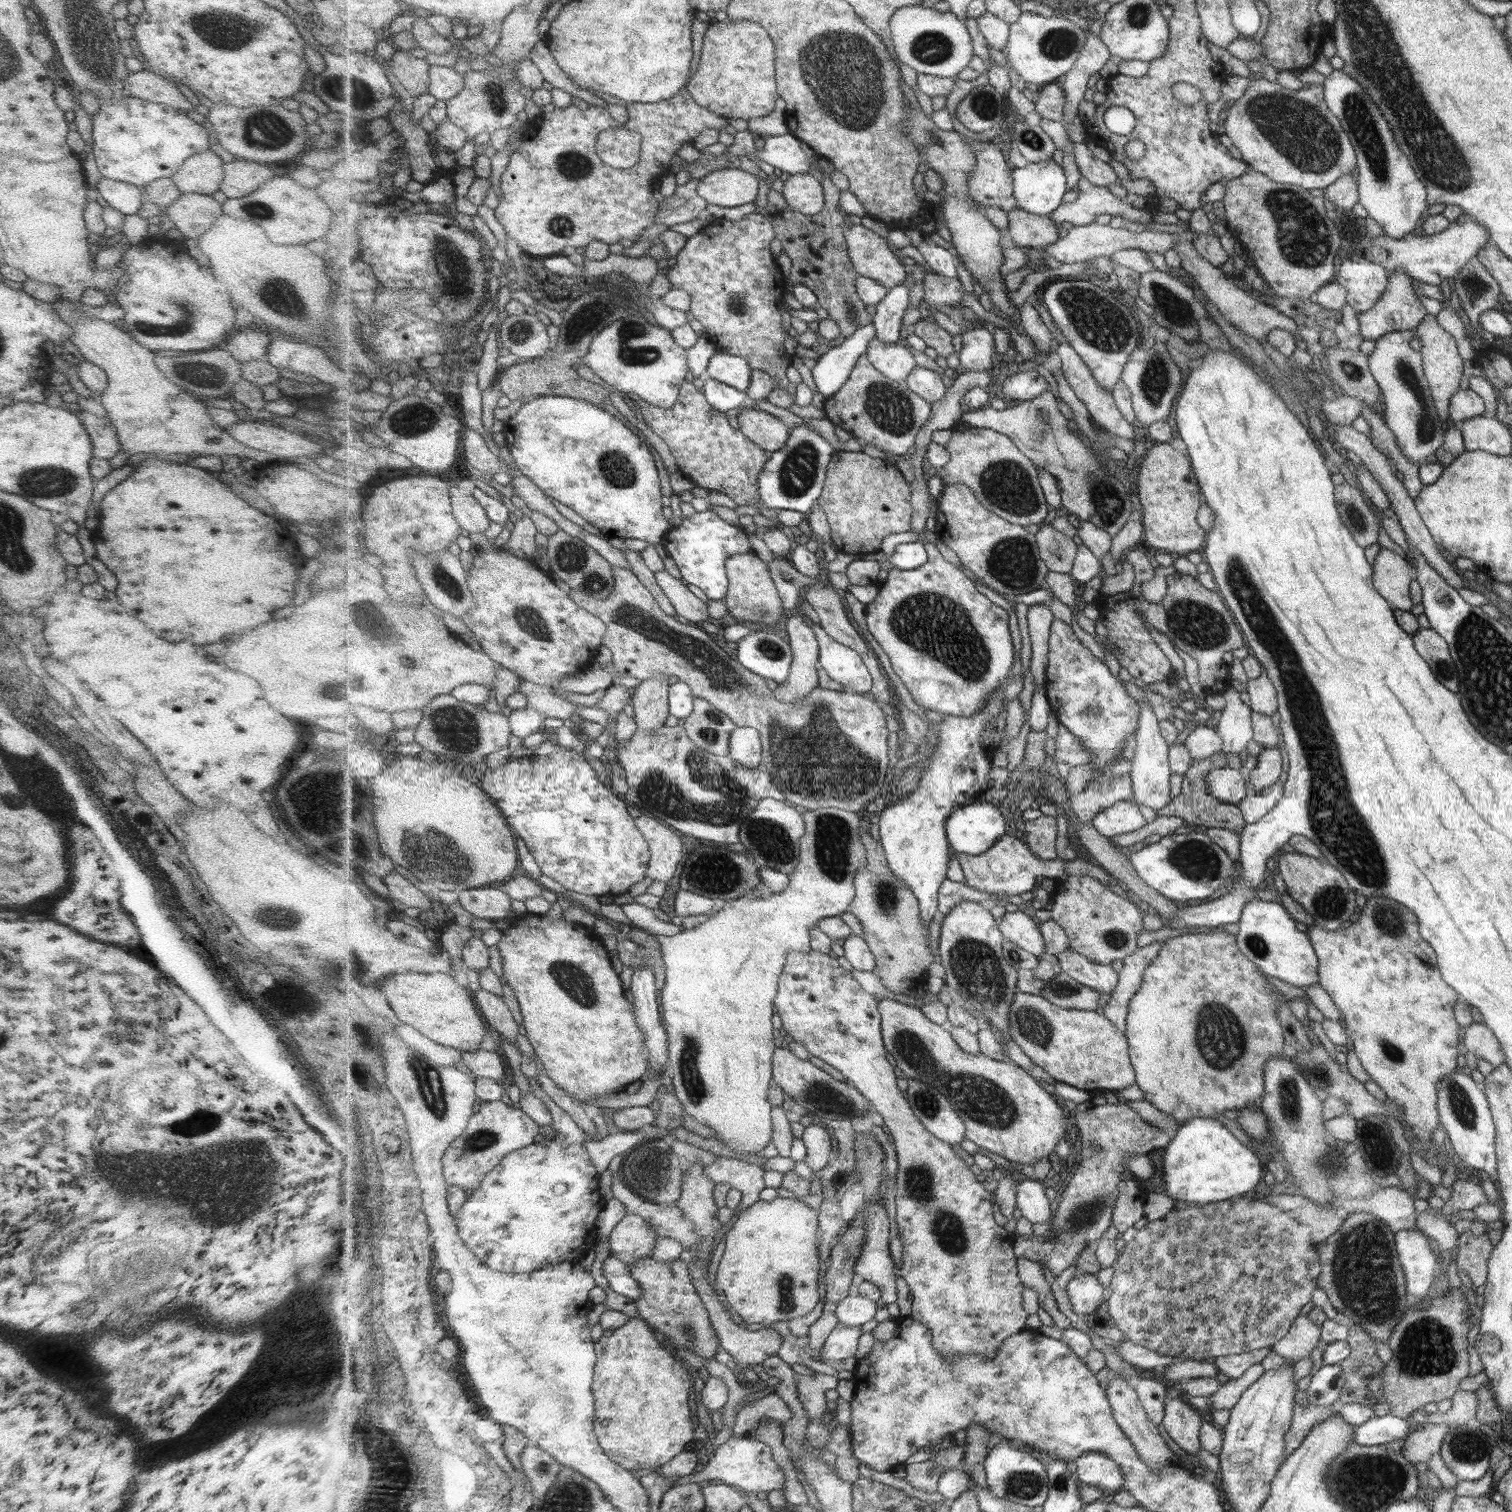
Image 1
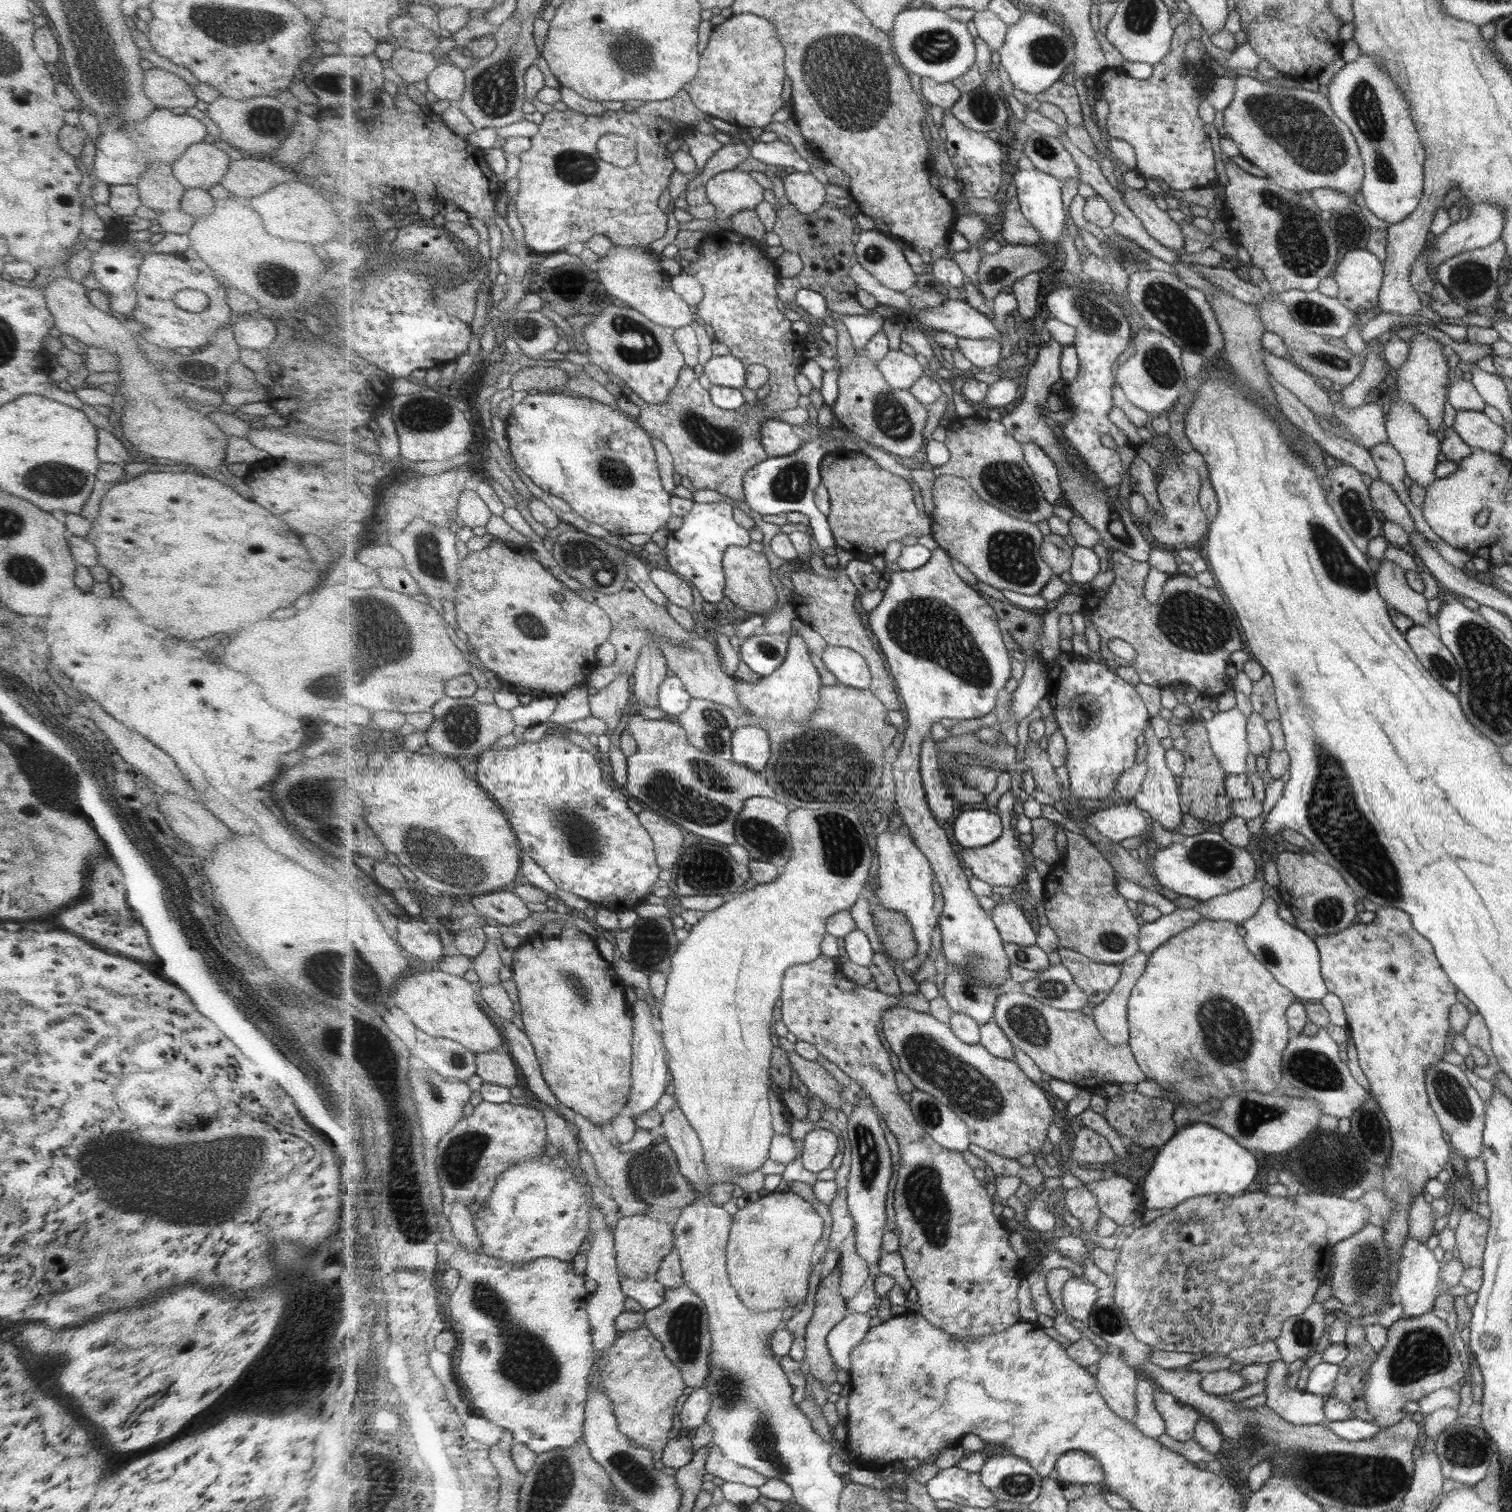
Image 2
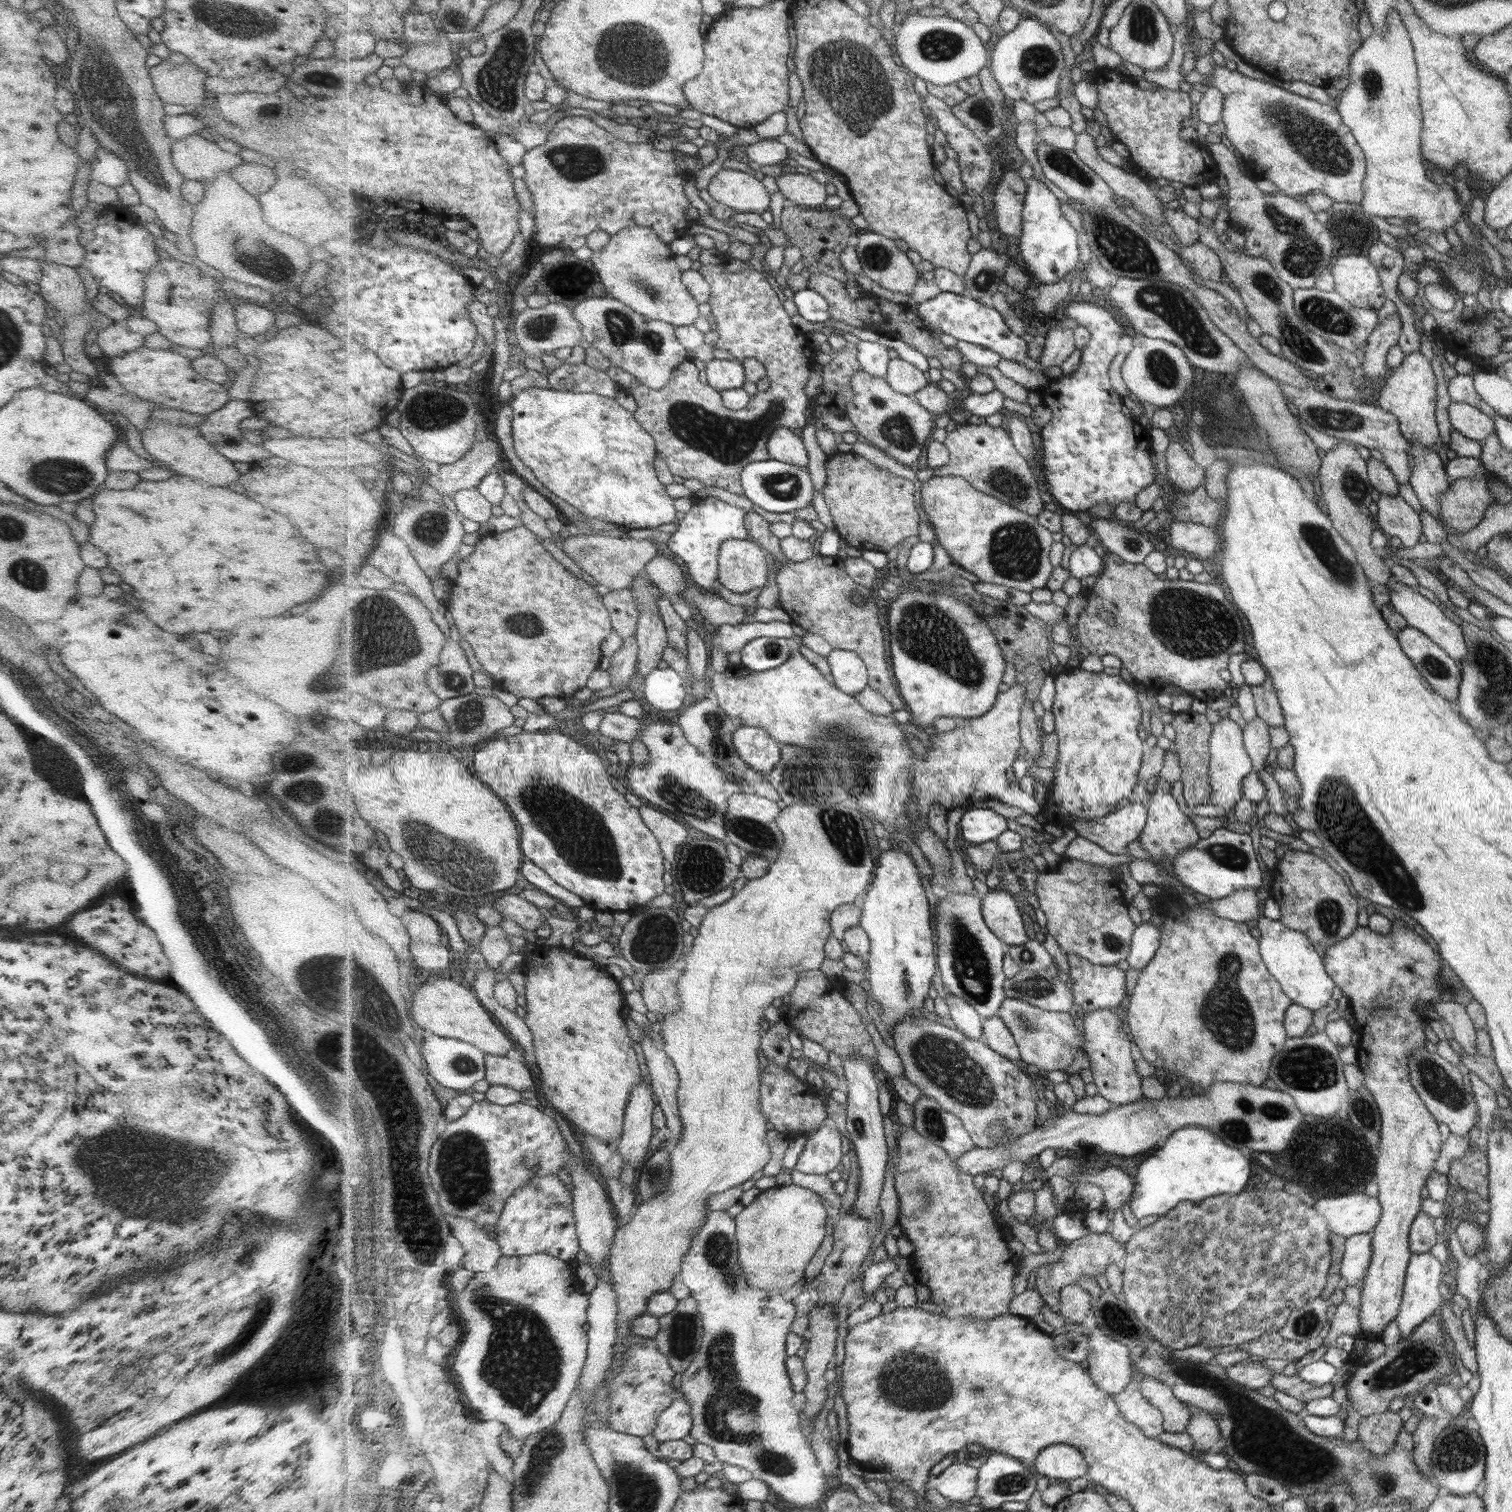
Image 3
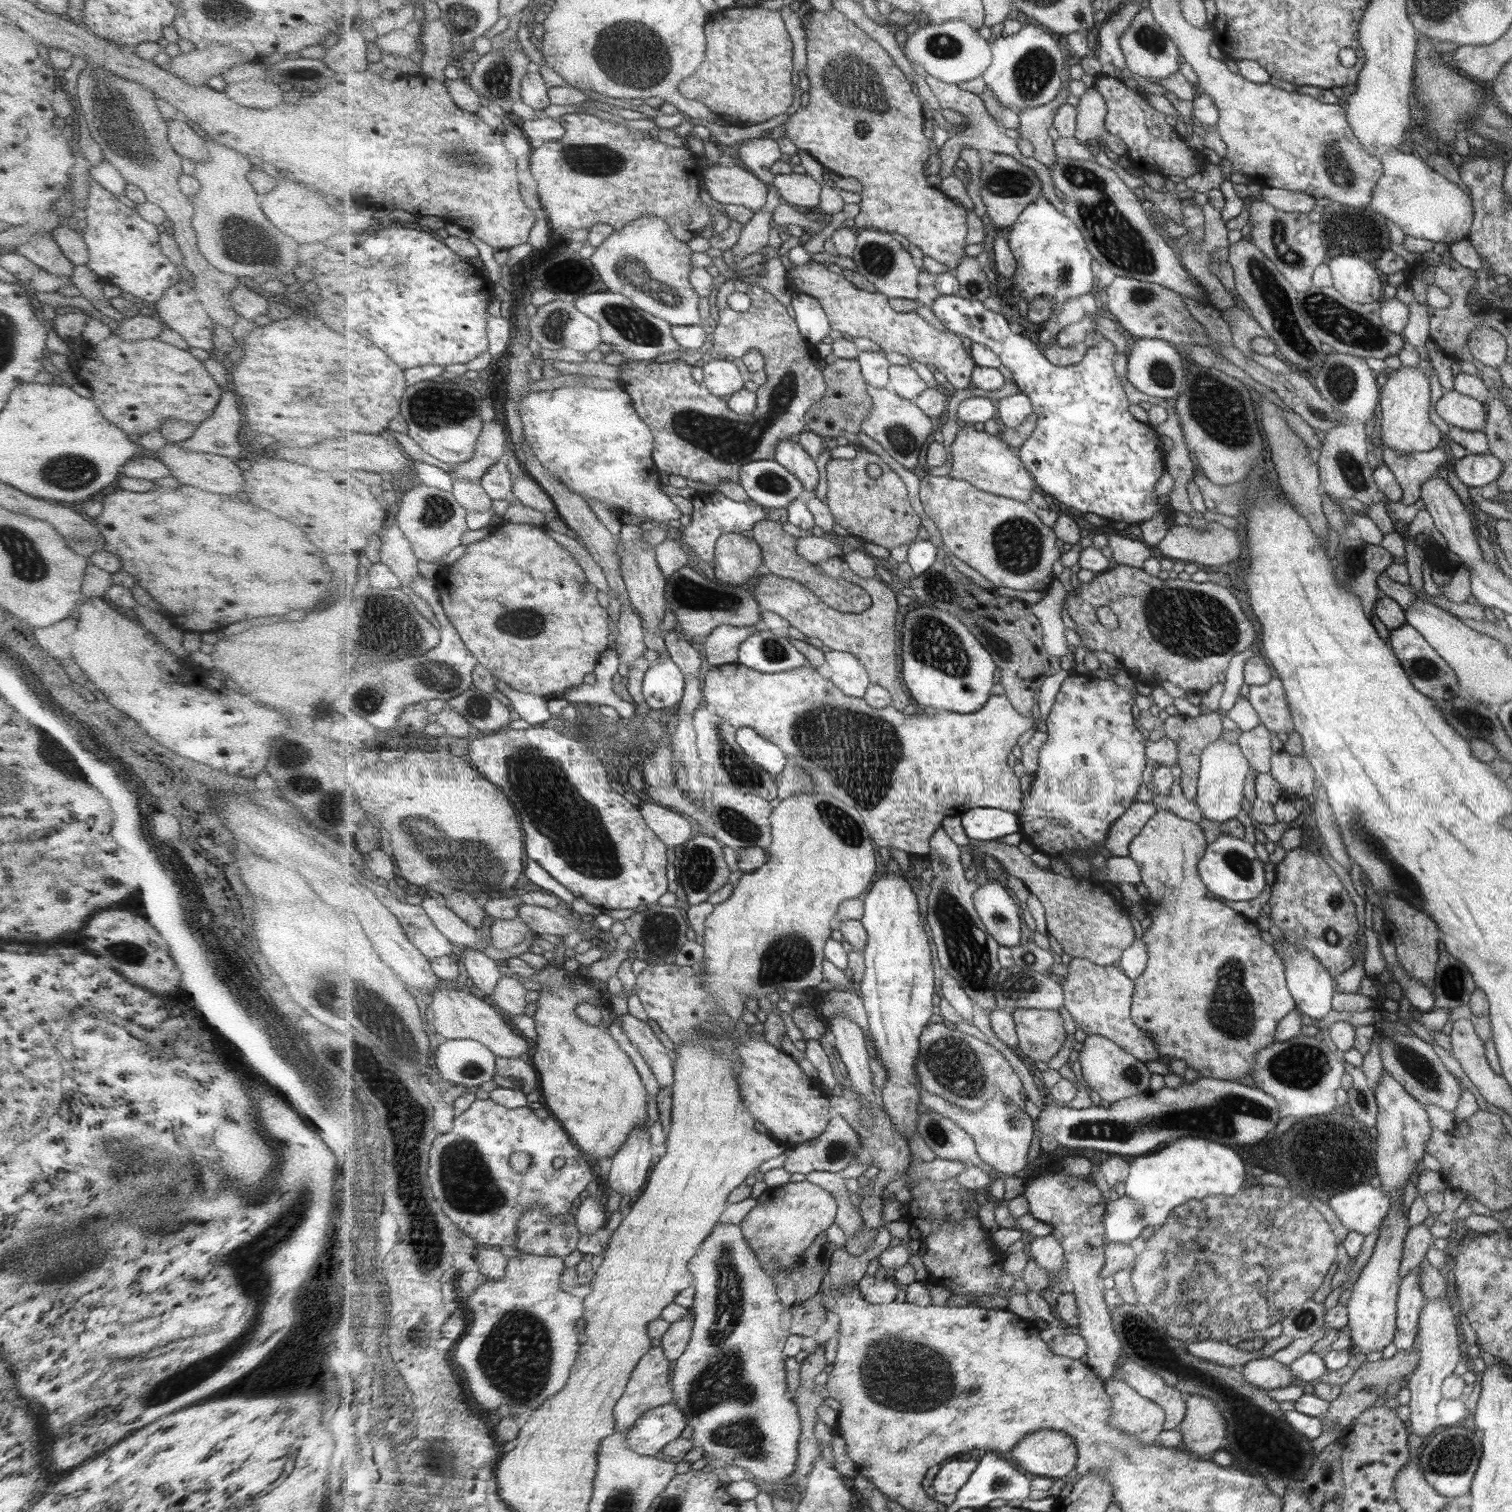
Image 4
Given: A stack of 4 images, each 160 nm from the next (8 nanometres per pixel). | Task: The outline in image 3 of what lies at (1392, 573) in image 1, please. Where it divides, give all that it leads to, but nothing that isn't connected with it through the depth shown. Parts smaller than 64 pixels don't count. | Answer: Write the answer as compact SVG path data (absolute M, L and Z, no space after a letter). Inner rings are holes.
M1392 579L1387 580L1385 586L1389 589L1388 603L1400 614L1409 627L1422 631L1427 638L1430 638L1436 645L1439 645L1452 659L1457 662L1460 668L1460 662L1466 655L1466 646L1463 642L1462 631L1456 623L1449 621L1447 617L1439 610L1437 605L1426 600L1421 594L1411 588Z

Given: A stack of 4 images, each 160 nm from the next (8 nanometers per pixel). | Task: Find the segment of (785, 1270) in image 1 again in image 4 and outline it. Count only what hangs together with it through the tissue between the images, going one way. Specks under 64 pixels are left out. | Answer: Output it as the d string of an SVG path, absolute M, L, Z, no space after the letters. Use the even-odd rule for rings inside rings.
M807 1180L782 1187L767 1186L757 1199L757 1206L740 1225L747 1244L758 1256L763 1270L775 1280L780 1266L785 1266L790 1272L789 1267L797 1264L817 1237L836 1222L839 1204L833 1194Z

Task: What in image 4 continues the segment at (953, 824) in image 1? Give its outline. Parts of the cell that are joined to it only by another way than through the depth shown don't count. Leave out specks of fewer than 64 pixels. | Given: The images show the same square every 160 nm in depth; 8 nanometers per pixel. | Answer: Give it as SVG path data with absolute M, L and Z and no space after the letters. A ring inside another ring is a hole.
M995 807L968 810L961 817L961 823L970 840L981 842L1000 839L1022 830L1019 814Z

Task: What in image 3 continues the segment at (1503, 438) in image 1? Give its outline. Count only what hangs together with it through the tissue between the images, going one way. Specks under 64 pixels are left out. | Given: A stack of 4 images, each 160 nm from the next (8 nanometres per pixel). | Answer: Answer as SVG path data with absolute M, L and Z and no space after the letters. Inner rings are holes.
M1451 402L1448 406L1448 419L1451 426L1465 438L1483 445L1493 432L1493 423L1489 415L1485 416L1475 406L1464 402Z

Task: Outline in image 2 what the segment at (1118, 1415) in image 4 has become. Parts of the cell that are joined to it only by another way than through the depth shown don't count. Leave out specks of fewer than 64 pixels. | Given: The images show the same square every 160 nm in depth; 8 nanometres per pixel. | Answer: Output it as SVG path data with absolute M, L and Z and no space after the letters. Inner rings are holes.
M1143 1379L1138 1382L1137 1417L1134 1424L1147 1436L1157 1439L1165 1433L1165 1424L1154 1405L1155 1390L1151 1380Z

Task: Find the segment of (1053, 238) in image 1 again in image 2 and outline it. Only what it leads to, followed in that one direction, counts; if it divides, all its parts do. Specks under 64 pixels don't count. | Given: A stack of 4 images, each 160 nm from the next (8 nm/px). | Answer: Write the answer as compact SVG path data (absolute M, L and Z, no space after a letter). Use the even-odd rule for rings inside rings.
M1018 195L1012 197L1006 206L1002 236L1012 245L1032 246L1042 242L1042 234L1023 214Z

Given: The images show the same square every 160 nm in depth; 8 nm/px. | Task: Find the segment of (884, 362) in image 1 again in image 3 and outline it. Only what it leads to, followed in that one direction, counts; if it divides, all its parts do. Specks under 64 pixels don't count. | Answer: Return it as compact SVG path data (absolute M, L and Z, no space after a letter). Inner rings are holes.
M899 356L890 360L886 379L896 391L913 397L916 392L931 384L924 370Z

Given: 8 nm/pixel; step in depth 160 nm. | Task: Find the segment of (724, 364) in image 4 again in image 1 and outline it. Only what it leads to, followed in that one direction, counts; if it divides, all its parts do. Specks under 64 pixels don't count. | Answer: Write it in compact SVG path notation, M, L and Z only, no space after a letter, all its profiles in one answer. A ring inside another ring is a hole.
M722 351L715 353L711 359L707 377L746 393L751 386L753 371L745 357Z

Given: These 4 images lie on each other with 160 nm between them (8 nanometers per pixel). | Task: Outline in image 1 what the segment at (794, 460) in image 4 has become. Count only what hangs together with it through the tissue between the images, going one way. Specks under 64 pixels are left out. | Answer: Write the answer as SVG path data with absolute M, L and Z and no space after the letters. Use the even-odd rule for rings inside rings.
M748 404L748 407L737 415L737 419L741 432L769 453L779 452L789 442L792 429L773 414Z

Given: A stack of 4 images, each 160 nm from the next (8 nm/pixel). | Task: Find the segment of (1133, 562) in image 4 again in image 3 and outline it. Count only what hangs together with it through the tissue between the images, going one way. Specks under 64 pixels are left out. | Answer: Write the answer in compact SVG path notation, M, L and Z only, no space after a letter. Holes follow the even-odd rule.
M1114 517L1095 518L1090 527L1108 554L1118 554L1127 562L1144 563L1153 550L1152 541L1141 530L1128 527Z

